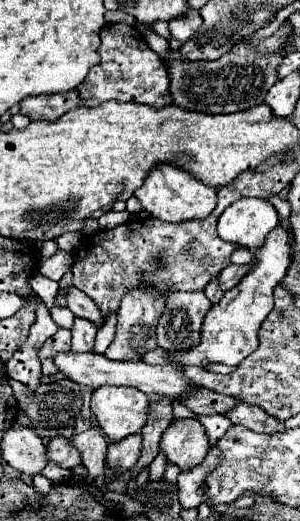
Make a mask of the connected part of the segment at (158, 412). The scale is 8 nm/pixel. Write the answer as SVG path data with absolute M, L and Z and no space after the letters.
M163 397L161 403L151 403L149 421L141 429L143 449L141 449L141 455L139 455L139 463L131 471L133 477L137 477L143 469L147 469L151 465L151 461L157 457L159 439L161 439L163 431L171 425L171 421L173 421L173 413L171 413L171 401L167 397Z

